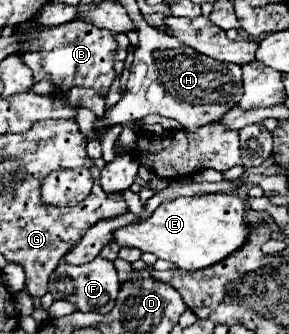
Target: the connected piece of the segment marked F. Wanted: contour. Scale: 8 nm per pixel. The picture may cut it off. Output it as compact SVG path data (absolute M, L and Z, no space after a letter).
M96 257L94 261L84 265L60 263L58 269L50 275L50 285L48 285L48 291L54 295L54 299L66 299L78 311L96 311L96 313L108 313L114 309L118 289L120 289L120 281L114 263L102 257Z

